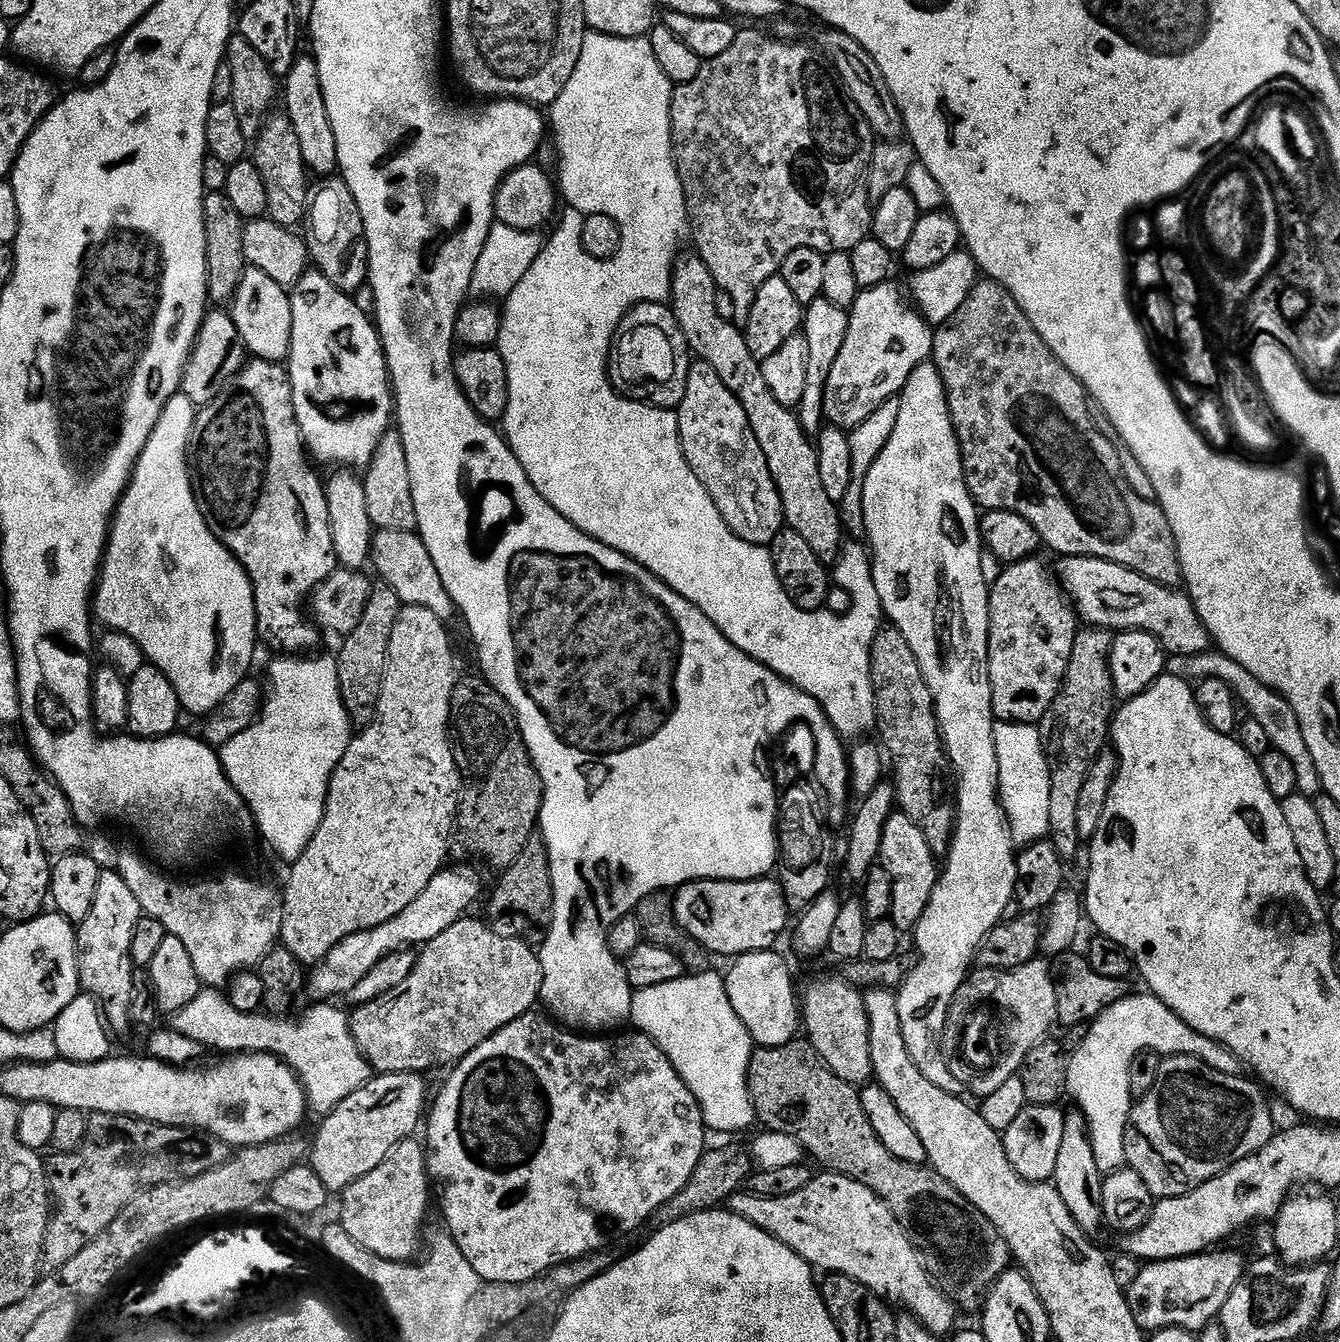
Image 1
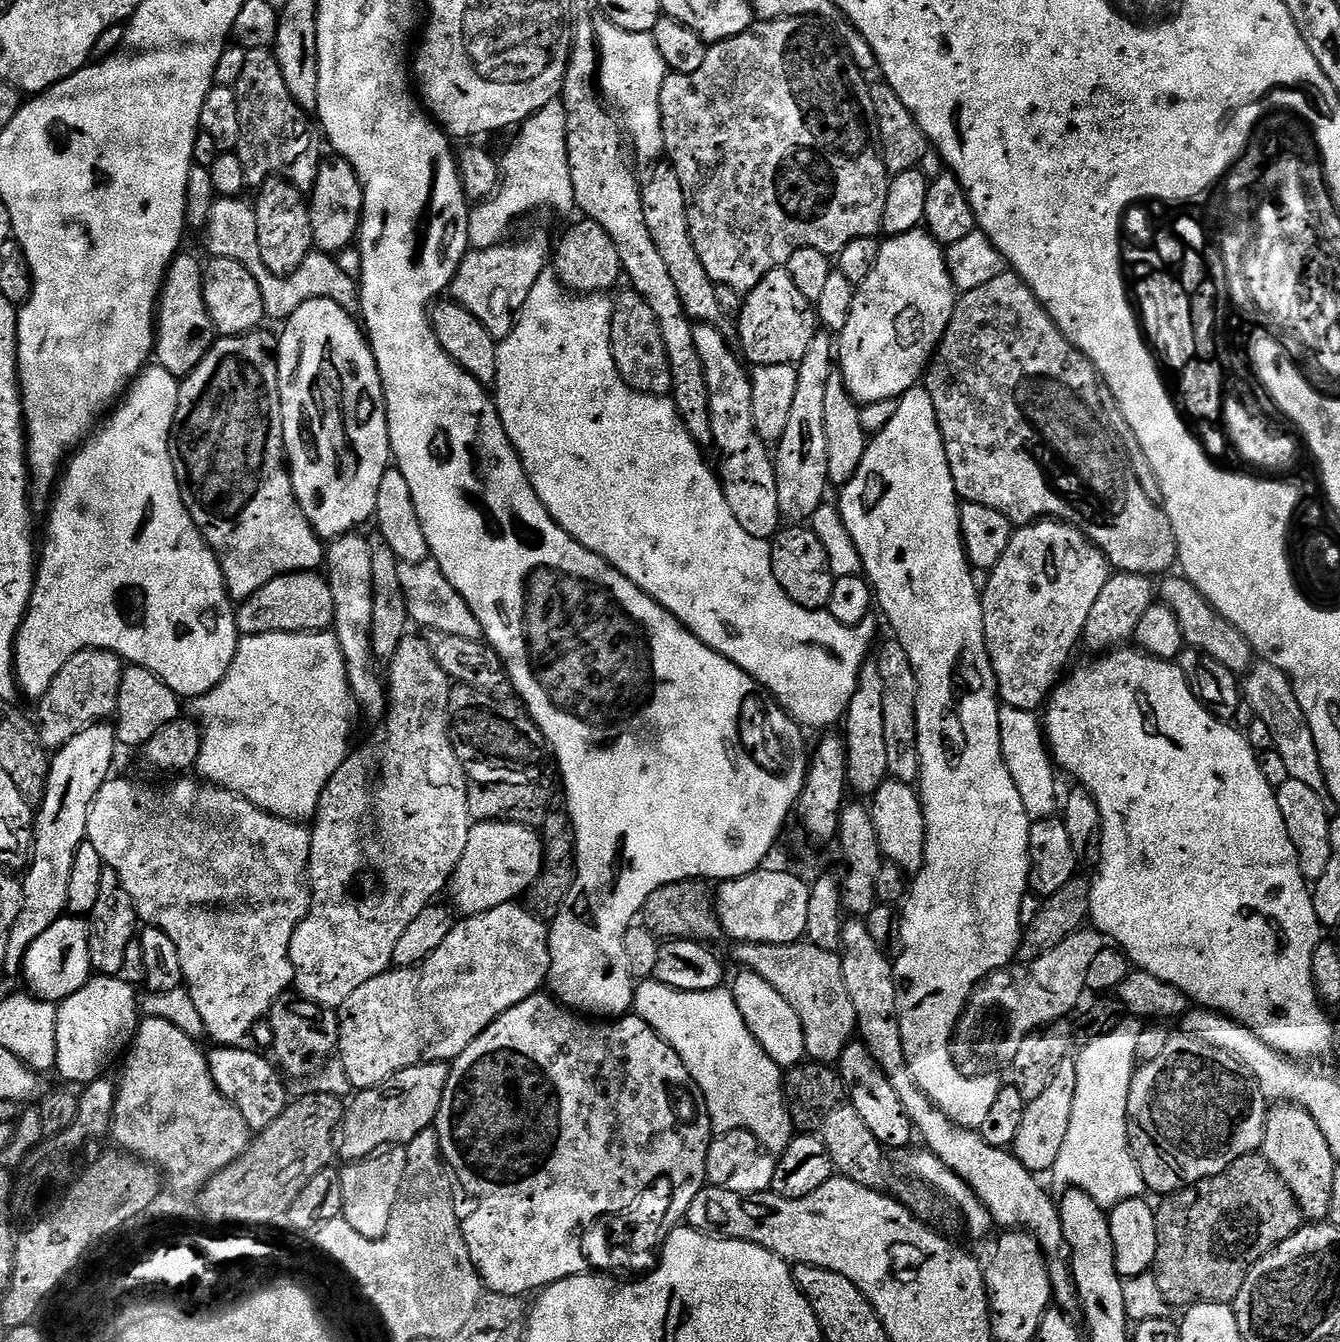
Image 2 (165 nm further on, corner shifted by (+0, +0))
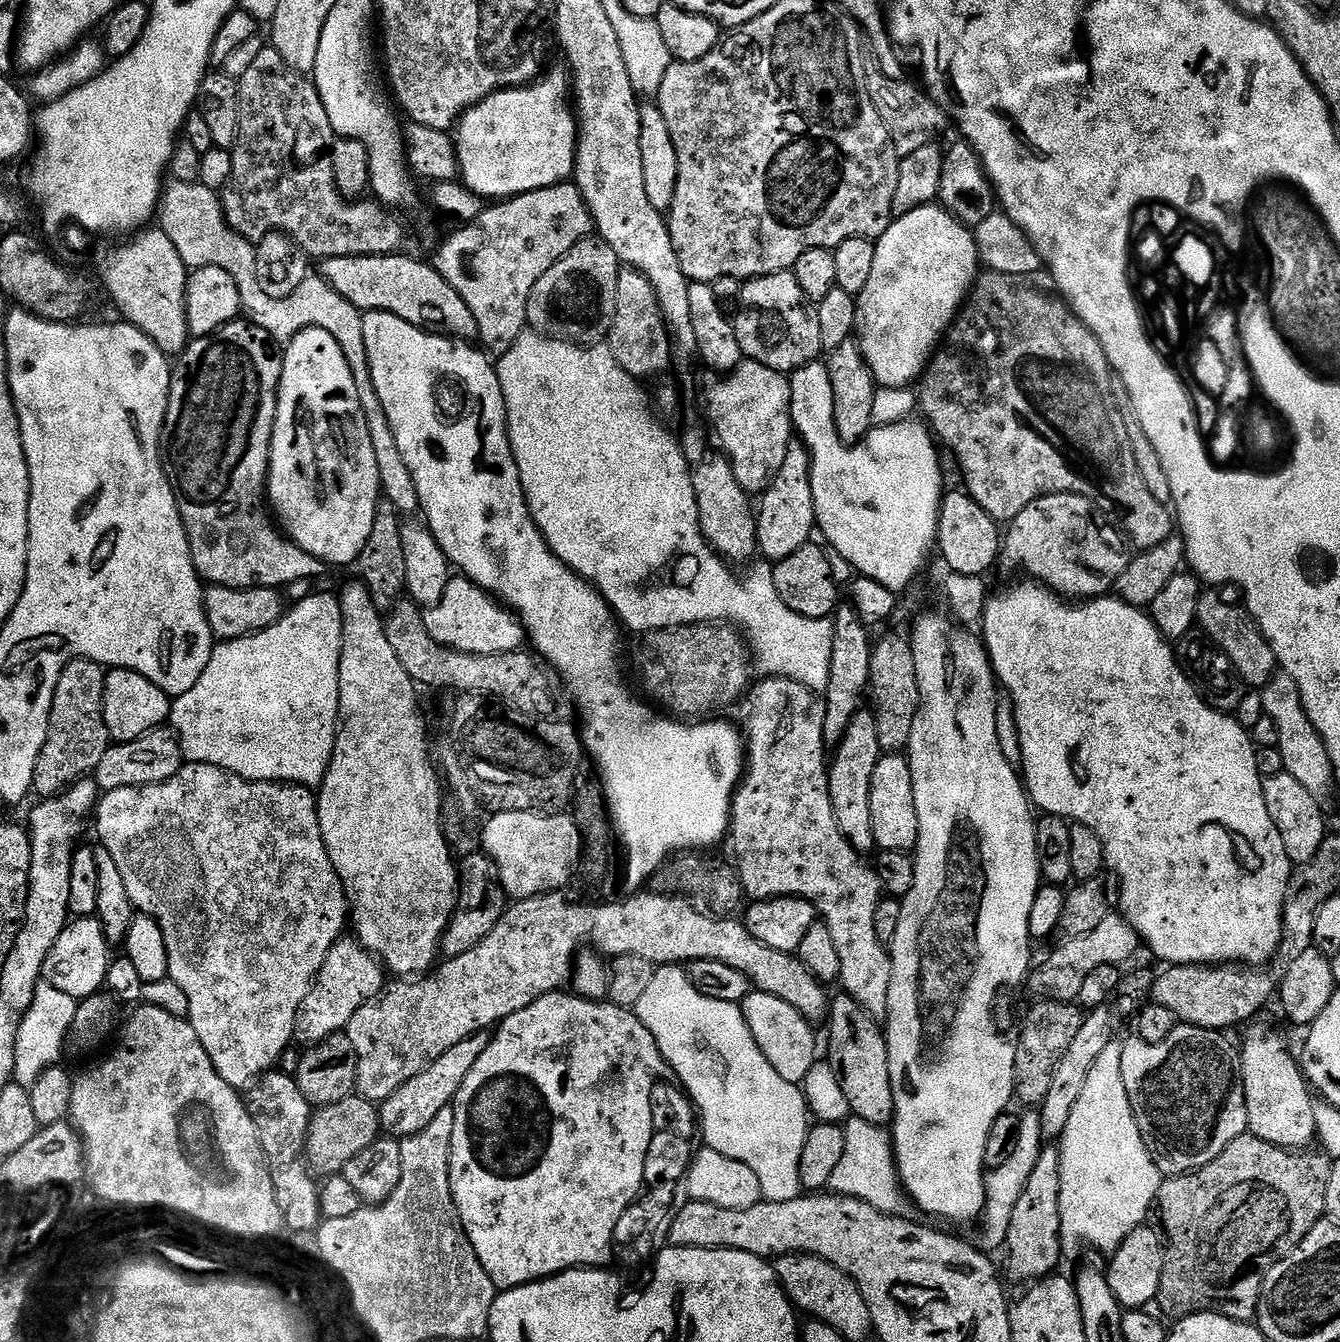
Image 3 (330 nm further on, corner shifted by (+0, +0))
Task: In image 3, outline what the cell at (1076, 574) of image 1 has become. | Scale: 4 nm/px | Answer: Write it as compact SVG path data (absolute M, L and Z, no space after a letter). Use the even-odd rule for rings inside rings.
M1204 590L1200 593L1196 611L1196 623L1199 631L1210 637L1212 643L1223 653L1227 663L1249 689L1263 690L1278 672L1274 650L1270 646L1270 642L1266 642L1262 630L1256 625L1255 618L1248 613L1247 607L1241 606L1239 603L1237 603L1238 605L1231 604L1230 601L1223 600L1216 592L1219 591Z

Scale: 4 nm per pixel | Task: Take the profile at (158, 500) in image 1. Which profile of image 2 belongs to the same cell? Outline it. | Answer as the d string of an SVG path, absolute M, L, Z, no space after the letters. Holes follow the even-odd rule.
M159 366L145 367L144 371L132 381L131 388L124 393L122 399L119 401L118 407L103 421L102 427L81 447L79 450L71 453L70 459L67 461L66 467L63 469L62 475L58 480L58 487L54 492L54 499L52 504L52 517L48 520L48 537L44 540L44 548L42 544L42 551L38 556L38 567L36 570L36 585L32 588L32 601L28 604L28 612L24 616L24 620L20 623L20 629L16 635L16 659L14 661L16 666L16 683L19 691L24 692L32 699L32 702L39 702L46 694L46 690L50 690L50 682L54 682L54 678L58 674L58 670L62 670L62 666L66 666L66 662L74 654L78 654L87 648L105 648L106 651L112 652L114 655L120 657L121 660L127 662L129 665L137 668L145 668L150 670L158 678L162 678L162 682L166 682L166 686L170 686L170 690L174 690L177 696L181 698L195 698L198 696L205 696L210 690L214 690L214 686L218 686L218 682L222 682L222 678L226 678L226 670L230 670L230 666L234 662L234 654L236 653L236 645L238 643L238 633L236 630L236 608L231 596L228 595L228 588L224 585L224 575L220 569L218 558L212 552L211 546L204 541L204 536L198 530L198 526L190 518L190 514L186 510L186 506L182 502L182 494L178 486L178 478L174 474L174 462L170 458L170 446L168 445L168 437L172 434L172 423L174 422L174 414L178 410L178 394L180 393L180 380L174 375L170 374L166 369Z

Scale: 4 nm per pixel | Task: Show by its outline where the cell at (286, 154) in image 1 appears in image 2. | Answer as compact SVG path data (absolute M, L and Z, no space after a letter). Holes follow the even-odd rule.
M273 178L260 185L255 193L254 207L258 222L258 250L266 270L275 276L289 276L302 266L302 262L314 251L312 223L308 213L309 201L305 193L288 180Z

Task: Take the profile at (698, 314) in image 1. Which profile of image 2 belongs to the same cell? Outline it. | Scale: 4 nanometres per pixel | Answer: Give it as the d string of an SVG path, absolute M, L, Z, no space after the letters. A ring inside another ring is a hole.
M667 162L657 163L653 168L656 169L649 174L648 181L643 181L640 194L650 238L654 238L658 254L662 254L663 260L666 261L666 271L678 289L678 298L682 298L682 306L689 320L719 325L721 293L718 291L718 285L710 278L710 274L706 274L706 266L702 266L698 250L694 250L694 238L690 238L686 194L682 190L682 182L678 182L678 174Z

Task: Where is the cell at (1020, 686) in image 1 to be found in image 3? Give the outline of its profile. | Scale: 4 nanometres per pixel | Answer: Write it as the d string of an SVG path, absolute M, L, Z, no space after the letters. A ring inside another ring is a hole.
M1052 492L1030 502L1030 506L1026 506L1026 510L1022 510L1022 514L1018 514L1007 525L1002 536L999 567L1004 567L1008 572L1025 572L1028 575L1025 577L1052 589L1061 598L1107 596L1115 589L1118 578L1122 578L1122 570L1126 570L1130 559L1130 552L1124 549L1126 540L1121 529L1112 528L1111 523L1113 524L1113 521L1085 496L1069 492Z

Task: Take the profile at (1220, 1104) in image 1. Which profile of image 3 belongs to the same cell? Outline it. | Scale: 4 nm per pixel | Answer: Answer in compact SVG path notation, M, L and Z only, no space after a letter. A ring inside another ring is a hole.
M1180 1024L1172 1031L1170 1038L1164 1039L1163 1042L1154 1042L1151 1044L1150 1042L1142 1042L1135 1038L1129 1038L1126 1042L1123 1041L1122 1082L1126 1082L1126 1094L1130 1098L1132 1116L1138 1122L1138 1130L1146 1142L1148 1152L1158 1166L1161 1177L1187 1176L1190 1172L1198 1171L1202 1166L1214 1162L1214 1158L1218 1158L1218 1154L1222 1154L1222 1150L1226 1150L1226 1146L1230 1146L1230 1142L1234 1142L1234 1138L1238 1138L1248 1132L1246 1094L1244 1093L1244 1081L1242 1079L1242 1069L1238 1059L1238 1052L1235 1047L1232 1049L1231 1042L1224 1036L1227 1035L1223 1031L1211 1032L1198 1026Z

